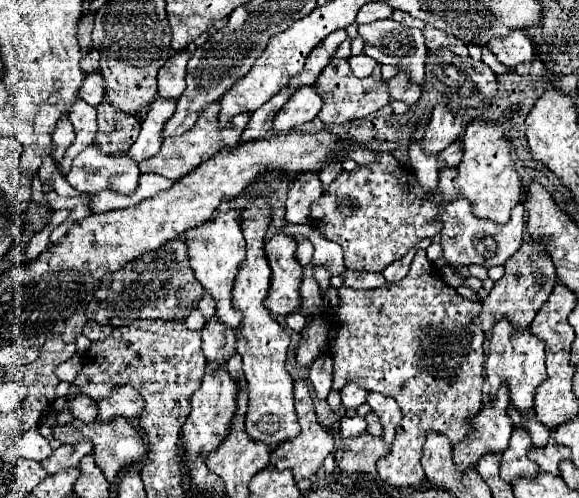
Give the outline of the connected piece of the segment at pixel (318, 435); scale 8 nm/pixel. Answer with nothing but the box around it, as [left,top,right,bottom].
[270,380,334,480]

